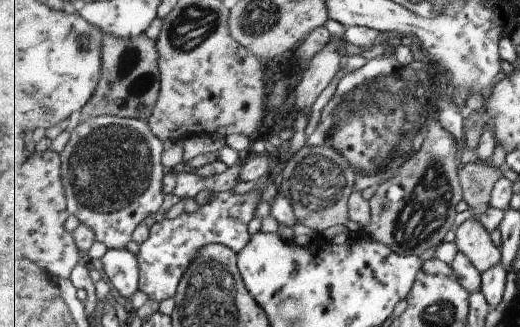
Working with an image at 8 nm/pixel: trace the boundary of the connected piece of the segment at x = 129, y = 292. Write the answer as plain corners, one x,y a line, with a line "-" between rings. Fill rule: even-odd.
109,248
101,263
103,271
122,297
130,299
139,290
137,254
126,248

